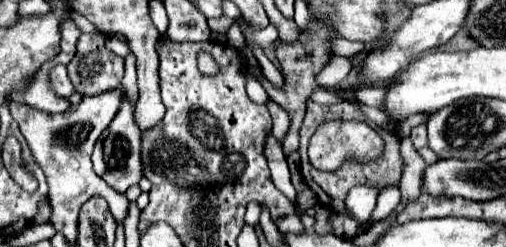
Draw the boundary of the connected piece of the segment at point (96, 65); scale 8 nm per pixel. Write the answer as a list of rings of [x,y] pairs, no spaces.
[[[81,35],[77,53],[69,63],[69,77],[79,93],[101,95],[117,89],[123,79],[123,57],[117,57],[105,47],[105,37]]]

